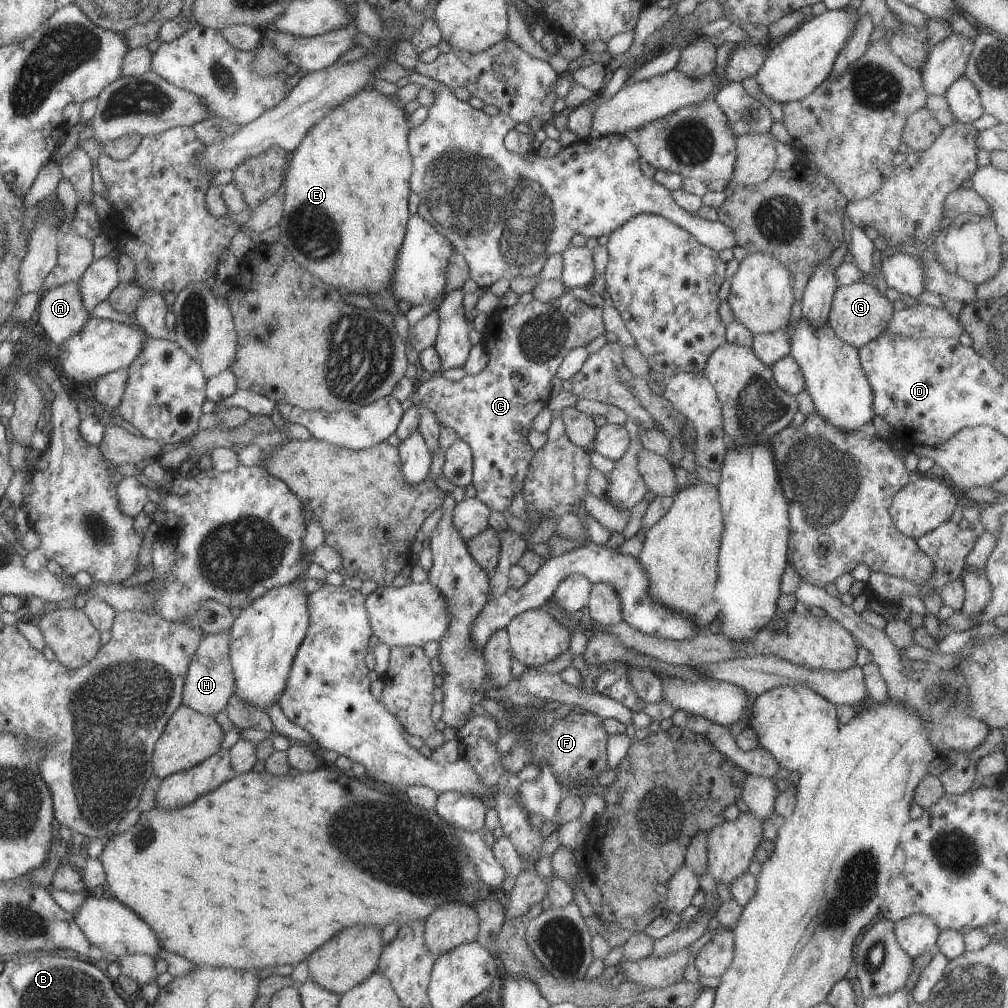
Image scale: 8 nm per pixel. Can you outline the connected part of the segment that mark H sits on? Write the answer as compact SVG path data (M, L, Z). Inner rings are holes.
M229 631L204 634L187 665L182 704L198 713L215 717L224 710L229 695L234 692L234 676L228 653L229 635Z

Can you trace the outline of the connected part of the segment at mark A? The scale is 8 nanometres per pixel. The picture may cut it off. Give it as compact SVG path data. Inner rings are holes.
M66 282L50 288L40 293L38 302L38 321L46 334L46 341L54 343L58 347L69 336L79 332L81 326L87 322L89 315L83 308L83 303L78 291L78 284L74 282Z

